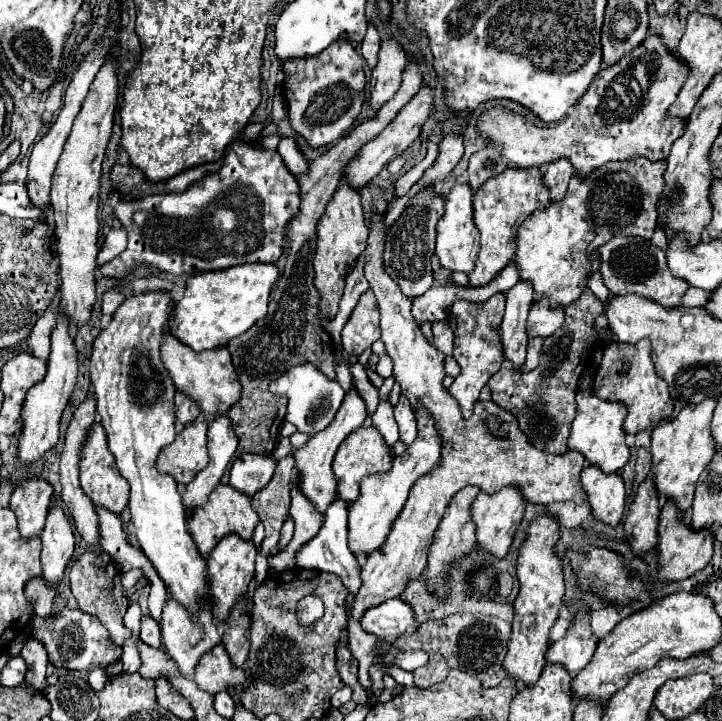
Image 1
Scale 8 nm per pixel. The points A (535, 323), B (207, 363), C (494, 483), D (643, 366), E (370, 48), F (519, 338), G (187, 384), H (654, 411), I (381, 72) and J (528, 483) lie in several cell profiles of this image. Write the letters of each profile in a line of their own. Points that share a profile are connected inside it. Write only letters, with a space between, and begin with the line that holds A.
A
B G
C J
D H
E
F
I

